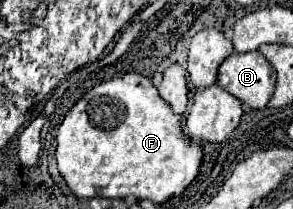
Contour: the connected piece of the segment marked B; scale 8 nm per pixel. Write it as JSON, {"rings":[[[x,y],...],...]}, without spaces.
{"rings":[[[260,52],[230,54],[218,70],[218,84],[252,110],[260,110],[274,94],[276,74]]]}

